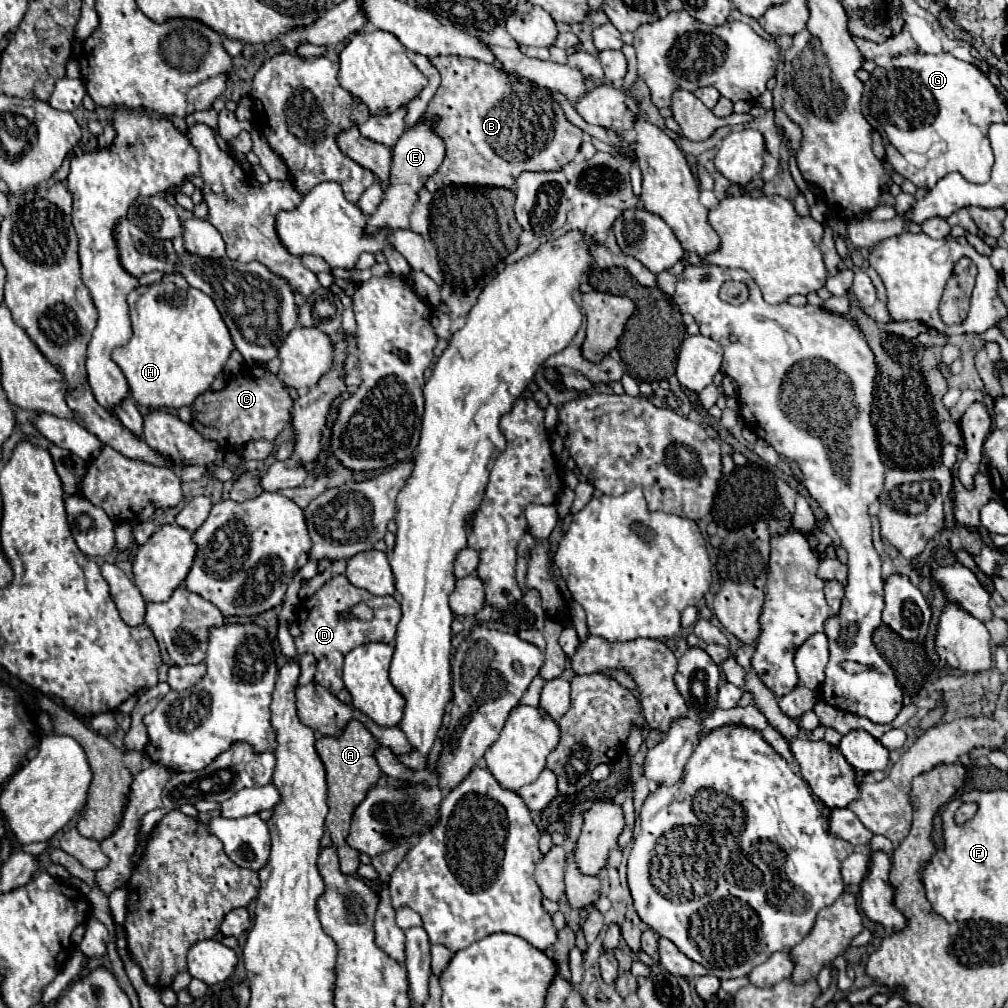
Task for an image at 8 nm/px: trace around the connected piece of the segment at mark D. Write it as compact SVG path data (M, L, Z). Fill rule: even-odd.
M336 575L328 583L324 583L322 589L318 589L312 597L302 601L302 607L298 611L296 621L298 621L298 627L302 631L298 637L294 637L298 653L300 655L312 653L316 657L318 671L314 675L314 681L320 687L328 689L332 695L338 695L344 689L342 661L352 649L356 649L358 645L364 645L364 643L374 643L374 641L380 641L380 643L392 643L394 641L396 625L400 621L400 603L390 595L376 597L376 595L348 583L348 579L344 575ZM358 603L366 603L372 609L374 617L370 621L362 621L356 617L350 617L350 619L342 617L344 611L350 611Z

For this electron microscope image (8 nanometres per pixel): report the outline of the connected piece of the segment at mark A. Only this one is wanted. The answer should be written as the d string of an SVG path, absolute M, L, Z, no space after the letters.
M350 719L348 725L344 727L342 735L338 737L320 737L316 739L316 751L326 767L326 783L328 783L328 817L326 817L326 829L330 831L332 837L332 845L338 853L340 859L340 869L346 875L354 875L358 869L358 855L352 847L346 845L346 835L350 829L350 819L354 809L364 801L368 789L372 785L376 785L376 781L380 779L380 769L372 757L376 749L374 737L370 735L370 731L364 727L362 721L358 719Z

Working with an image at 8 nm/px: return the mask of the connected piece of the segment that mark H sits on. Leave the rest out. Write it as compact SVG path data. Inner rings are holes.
M180 275L164 277L160 283L152 283L146 287L138 285L136 289L130 291L126 301L132 323L132 337L126 345L112 351L112 359L122 369L130 385L132 399L142 409L156 409L156 411L180 409L192 405L192 401L212 385L212 381L224 369L224 363L234 349L228 327L224 325L214 301L206 293L188 287L188 283Z

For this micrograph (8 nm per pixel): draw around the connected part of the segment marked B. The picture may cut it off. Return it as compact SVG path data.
M432 57L430 63L440 73L440 87L430 99L424 119L434 119L434 133L444 139L446 155L444 163L438 169L442 185L460 185L460 187L504 187L512 189L518 175L524 171L560 171L568 165L578 153L584 131L572 125L560 103L546 91L528 83L520 83L498 67L484 61L468 57Z

